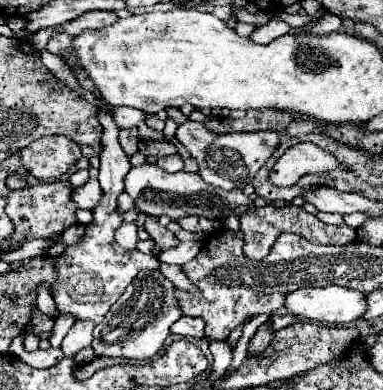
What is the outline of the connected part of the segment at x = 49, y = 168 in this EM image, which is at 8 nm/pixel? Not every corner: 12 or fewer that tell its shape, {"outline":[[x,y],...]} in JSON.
{"outline":[[69,137],[31,143],[19,157],[35,179],[59,179],[79,161]]}

